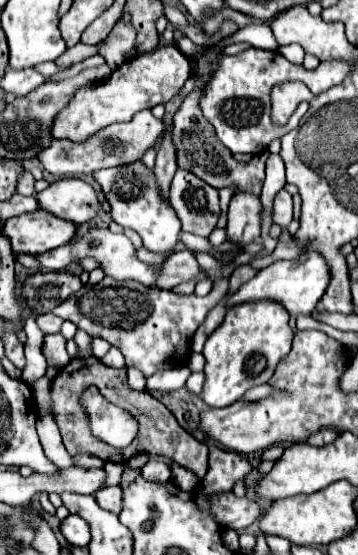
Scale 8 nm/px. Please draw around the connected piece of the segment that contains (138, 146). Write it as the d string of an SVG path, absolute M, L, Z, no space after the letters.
M150 110L138 112L130 122L122 124L110 124L108 128L96 132L84 142L72 142L72 140L54 140L46 150L38 154L40 164L54 176L82 176L82 174L92 174L102 168L112 168L112 166L124 166L138 162L146 150L154 148L154 144L160 140L164 134L164 124L162 120L154 118Z

